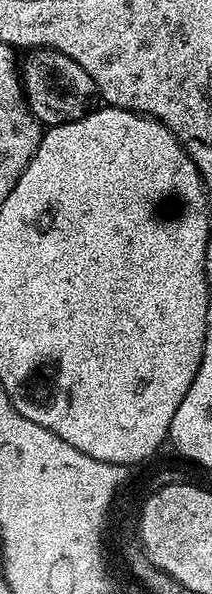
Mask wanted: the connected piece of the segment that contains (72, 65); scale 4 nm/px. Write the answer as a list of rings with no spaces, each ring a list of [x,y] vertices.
[[[35,48],[26,56],[29,57],[26,60],[22,59],[19,64],[21,87],[29,111],[41,121],[42,125],[56,126],[75,122],[94,111],[99,100],[97,87],[91,74],[87,74],[87,70],[79,66],[79,62],[67,58],[67,54],[54,48]]]

